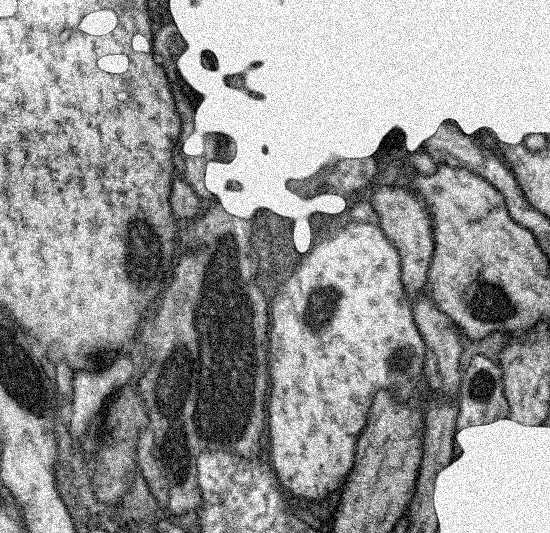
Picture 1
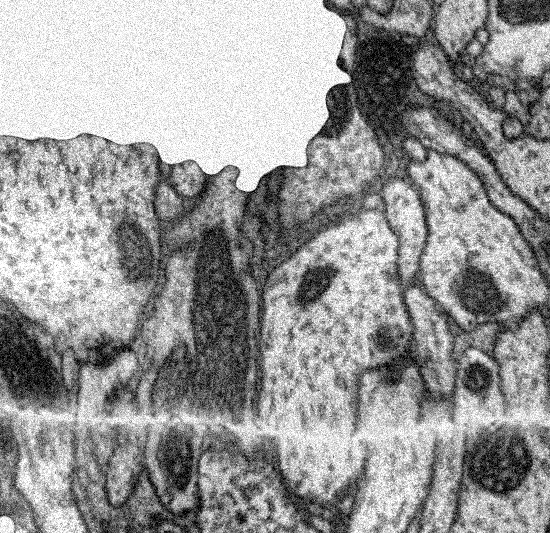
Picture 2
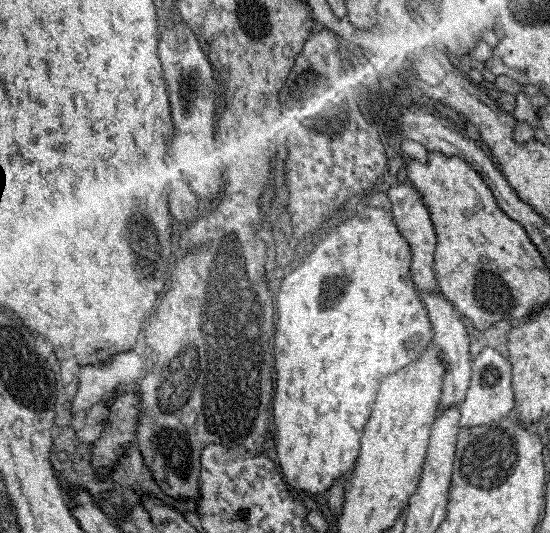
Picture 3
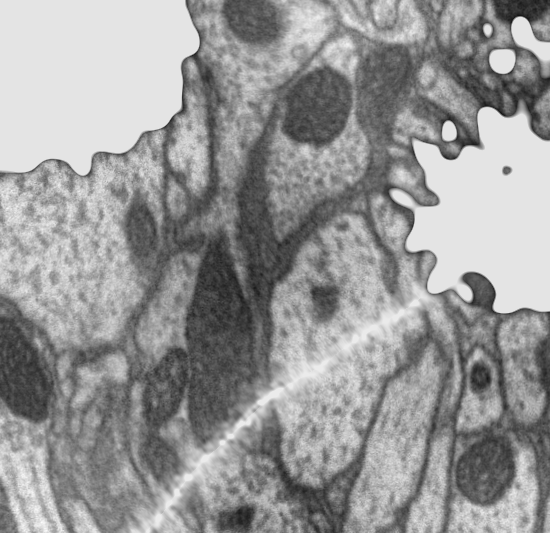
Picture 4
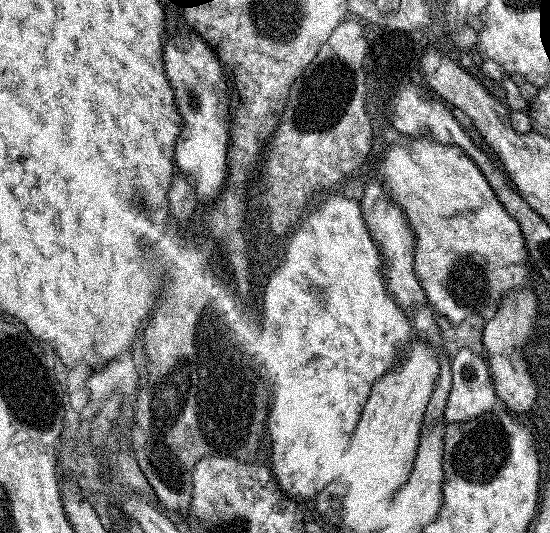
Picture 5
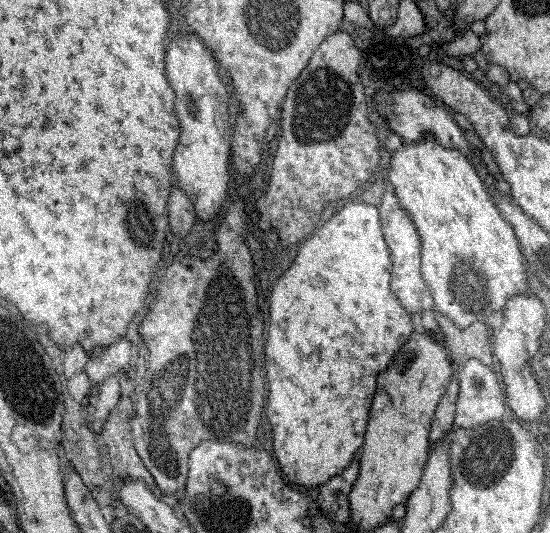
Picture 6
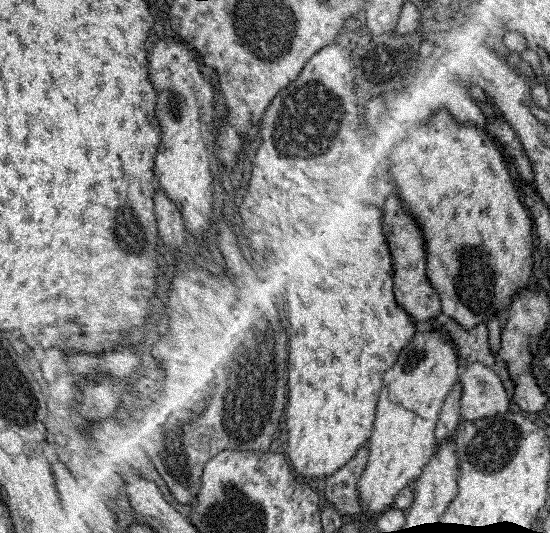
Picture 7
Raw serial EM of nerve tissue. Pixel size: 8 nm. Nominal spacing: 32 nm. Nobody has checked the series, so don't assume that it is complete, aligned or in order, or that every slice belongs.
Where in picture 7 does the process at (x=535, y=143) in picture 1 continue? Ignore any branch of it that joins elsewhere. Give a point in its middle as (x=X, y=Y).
(x=541, y=96)

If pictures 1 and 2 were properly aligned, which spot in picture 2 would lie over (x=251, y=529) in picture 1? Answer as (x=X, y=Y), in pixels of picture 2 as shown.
(x=253, y=532)

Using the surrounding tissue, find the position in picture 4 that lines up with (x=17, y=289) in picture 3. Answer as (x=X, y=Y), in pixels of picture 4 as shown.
(x=18, y=282)

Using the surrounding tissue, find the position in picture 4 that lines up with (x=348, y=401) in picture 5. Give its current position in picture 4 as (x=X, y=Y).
(x=364, y=397)

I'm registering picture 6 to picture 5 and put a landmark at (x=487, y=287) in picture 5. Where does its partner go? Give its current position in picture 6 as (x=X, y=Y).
(x=492, y=296)

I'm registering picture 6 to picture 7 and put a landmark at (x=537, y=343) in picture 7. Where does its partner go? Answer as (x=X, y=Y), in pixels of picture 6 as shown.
(x=533, y=340)

